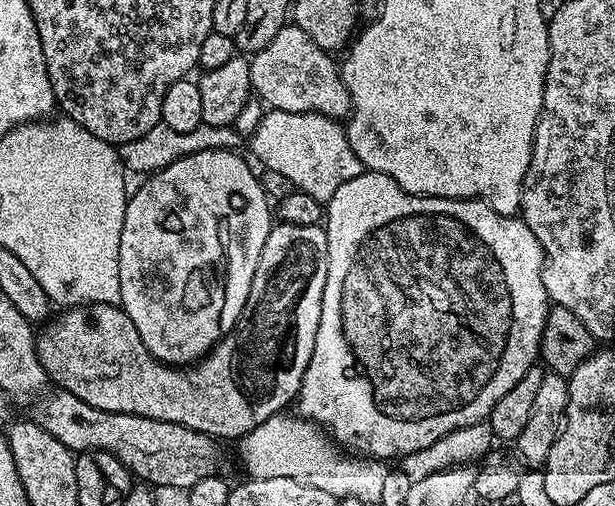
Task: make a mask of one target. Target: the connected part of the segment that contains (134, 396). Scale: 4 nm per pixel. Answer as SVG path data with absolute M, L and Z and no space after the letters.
M282 223L272 224L269 235L265 239L265 247L261 247L261 259L257 271L253 275L253 287L249 287L249 299L245 299L245 307L237 319L235 325L230 326L222 334L220 340L216 341L215 346L206 357L194 362L190 366L189 372L183 367L172 367L164 365L157 360L152 353L147 350L141 335L137 335L137 327L133 327L133 319L119 305L88 305L86 307L67 307L62 310L63 313L52 316L38 330L35 339L35 350L41 359L43 369L48 378L60 389L67 389L77 399L89 403L89 407L97 407L101 411L113 411L114 413L128 413L129 415L141 415L149 419L161 419L169 423L181 423L198 433L206 433L208 437L222 439L224 442L234 442L236 439L242 439L249 431L261 427L273 416L282 414L287 404L294 402L299 395L299 388L303 382L305 371L309 367L309 359L313 355L313 343L317 339L317 323L321 323L321 299L325 295L325 279L329 271L329 251L327 250L327 230L322 224L301 227L300 225L284 225Z

